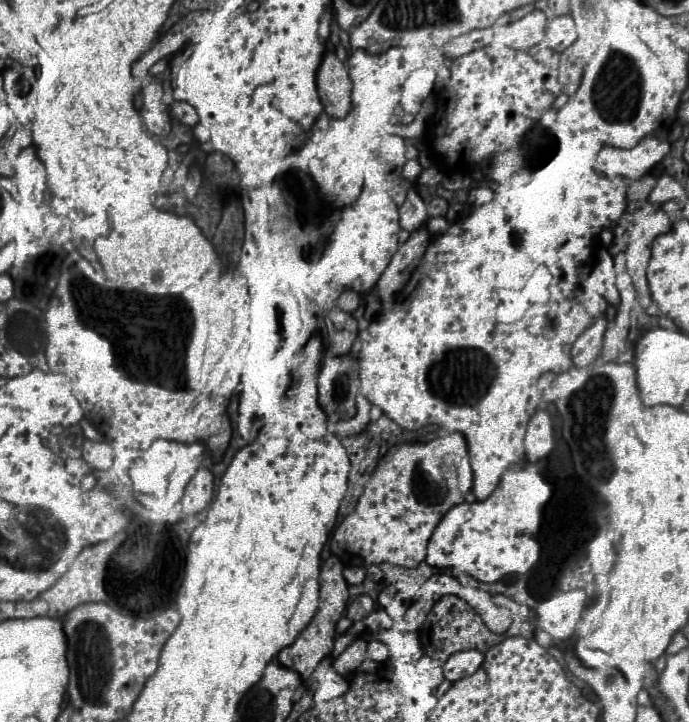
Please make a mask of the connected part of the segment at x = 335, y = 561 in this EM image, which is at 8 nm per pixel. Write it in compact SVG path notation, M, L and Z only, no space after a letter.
M330 555L324 561L322 573L320 573L320 607L318 607L314 619L310 621L310 625L298 635L298 639L280 651L278 661L284 667L300 673L302 679L308 679L312 675L312 671L318 667L318 663L332 651L334 637L336 637L336 623L344 615L346 603L348 603L348 583L342 575L342 563L336 555Z

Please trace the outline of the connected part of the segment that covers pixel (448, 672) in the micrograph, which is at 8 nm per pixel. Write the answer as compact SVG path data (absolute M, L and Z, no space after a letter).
M460 651L448 657L442 671L444 671L444 677L454 683L462 677L472 675L482 665L482 661L484 661L484 655L480 651Z

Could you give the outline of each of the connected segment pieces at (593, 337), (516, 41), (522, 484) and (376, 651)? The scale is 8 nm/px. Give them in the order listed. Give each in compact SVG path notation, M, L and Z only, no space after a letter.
M604 317L596 319L596 323L586 329L574 343L572 347L572 361L576 367L586 367L592 363L592 359L586 359L584 355L598 355L598 351L602 349L602 337L604 331L608 327L608 321Z
M532 11L514 23L508 23L504 27L494 27L494 43L528 51L530 47L544 41L546 23L548 19L542 11Z
M508 469L494 493L484 501L454 505L434 529L426 563L436 569L458 569L482 583L496 583L506 575L528 573L540 559L538 531L552 485L538 471Z
M370 641L368 643L368 657L374 659L374 661L378 661L378 663L382 663L382 661L386 661L390 657L390 651L388 651L388 647L384 643Z

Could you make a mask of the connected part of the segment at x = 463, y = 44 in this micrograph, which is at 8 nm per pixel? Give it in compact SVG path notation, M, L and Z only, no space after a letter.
M478 29L478 31L470 31L466 35L460 35L460 37L452 39L450 43L446 43L442 47L442 53L448 59L456 59L456 57L462 57L470 51L486 47L490 41L492 41L492 29Z

